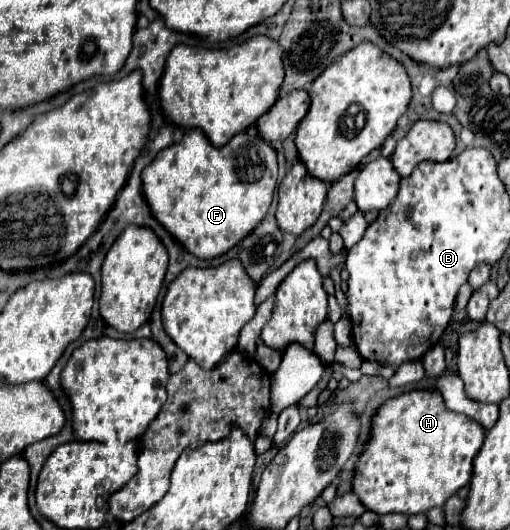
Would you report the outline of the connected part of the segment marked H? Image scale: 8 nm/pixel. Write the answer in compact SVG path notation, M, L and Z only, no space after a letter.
M410 390L382 404L372 420L372 436L356 464L352 482L360 502L376 514L424 514L430 508L442 508L472 478L472 460L484 444L486 430L476 420L446 408L438 390Z

